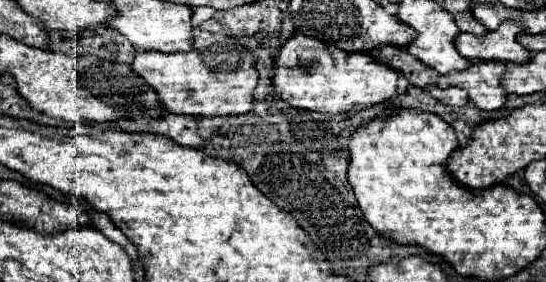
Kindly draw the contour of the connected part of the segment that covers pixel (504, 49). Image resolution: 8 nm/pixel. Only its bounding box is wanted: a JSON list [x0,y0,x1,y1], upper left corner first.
[457,20,529,62]

